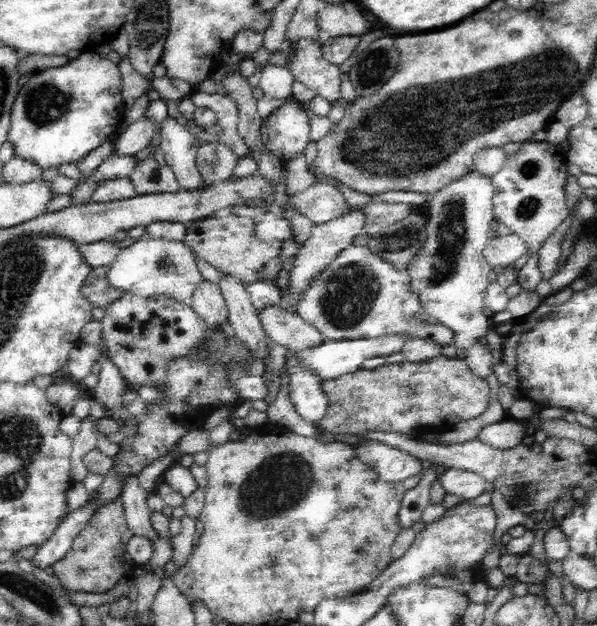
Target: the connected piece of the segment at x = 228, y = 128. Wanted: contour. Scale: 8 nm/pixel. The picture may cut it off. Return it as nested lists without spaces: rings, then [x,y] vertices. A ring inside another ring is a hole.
[[[198,89],[191,92],[189,95],[195,107],[208,107],[217,114],[217,124],[222,129],[222,135],[218,142],[223,142],[238,158],[243,157],[249,151],[248,145],[238,133],[238,107],[235,100],[217,93],[201,92]]]

